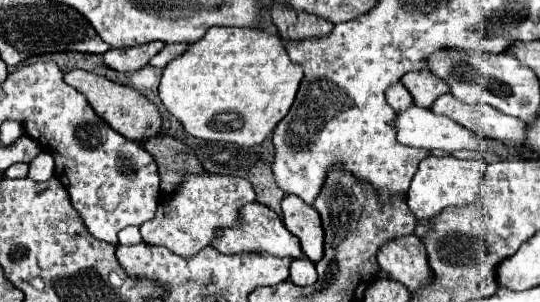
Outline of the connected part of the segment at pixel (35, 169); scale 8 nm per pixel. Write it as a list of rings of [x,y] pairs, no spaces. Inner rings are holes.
[[[41,151],[31,163],[29,163],[29,177],[33,177],[35,181],[47,181],[53,177],[55,171],[55,161],[49,153]]]

